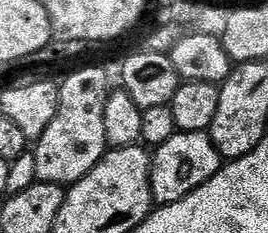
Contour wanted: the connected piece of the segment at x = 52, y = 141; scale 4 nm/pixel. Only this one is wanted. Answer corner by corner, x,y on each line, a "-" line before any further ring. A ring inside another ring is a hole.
82,68
66,81
61,81
60,102
56,118
33,145
36,174
43,184
69,186
80,182
94,169
108,151
104,134
104,102
110,97
112,85
102,68

